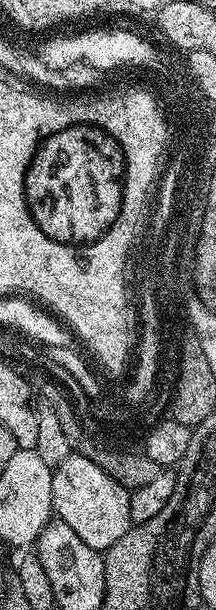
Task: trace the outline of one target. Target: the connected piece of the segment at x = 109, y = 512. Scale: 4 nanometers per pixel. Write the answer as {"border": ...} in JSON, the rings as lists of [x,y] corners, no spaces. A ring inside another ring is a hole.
{"border":[[[75,454],[66,457],[52,473],[52,510],[74,530],[74,534],[78,534],[78,538],[82,538],[82,542],[86,542],[86,546],[97,550],[114,546],[114,542],[133,527],[129,489],[114,482],[114,478],[90,462],[90,458]]]}

